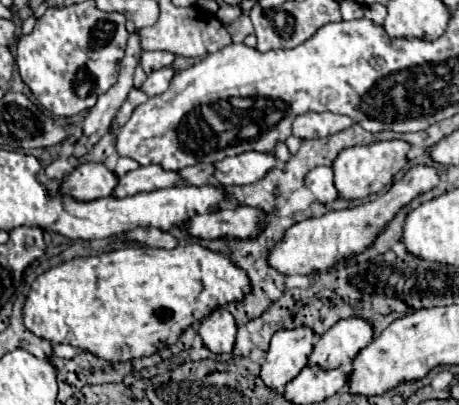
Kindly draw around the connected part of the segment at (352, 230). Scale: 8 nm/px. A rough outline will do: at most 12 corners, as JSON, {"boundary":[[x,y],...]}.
{"boundary":[[412,166],[386,194],[292,224],[270,248],[280,274],[312,274],[368,248],[418,194],[438,186]]}

